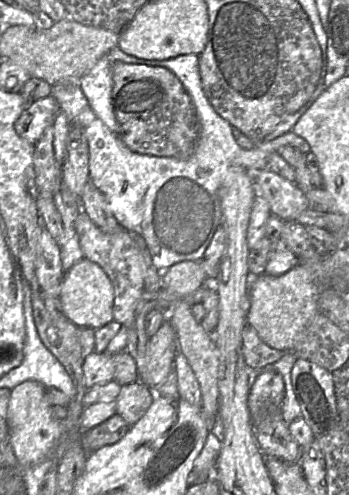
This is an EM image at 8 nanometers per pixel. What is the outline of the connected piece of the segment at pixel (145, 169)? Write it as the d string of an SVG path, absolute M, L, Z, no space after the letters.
M115 47L108 52L108 59L122 57L122 62L152 63L170 70L181 81L188 92L197 111L200 121L200 134L193 155L187 160L174 157L150 156L136 153L130 150L122 140L115 135L106 124L101 121L82 92L79 82L61 82L52 85L51 95L57 100L60 109L65 113L69 122L76 122L82 127L88 142L89 149L89 176L94 186L104 195L109 208L117 222L127 231L140 234L150 253L152 264L160 271L183 261L200 260L204 255L210 241L221 225L222 209L219 190L223 179L232 166L242 166L249 173L256 173L266 168L267 158L270 154L278 152L283 146L292 146L302 153L311 152L308 142L293 131L286 132L282 136L255 144L250 150L243 149L235 140L232 133L232 125L223 119L211 106L206 98L199 73L199 56L195 54L179 55L164 60L146 60L122 52Z

